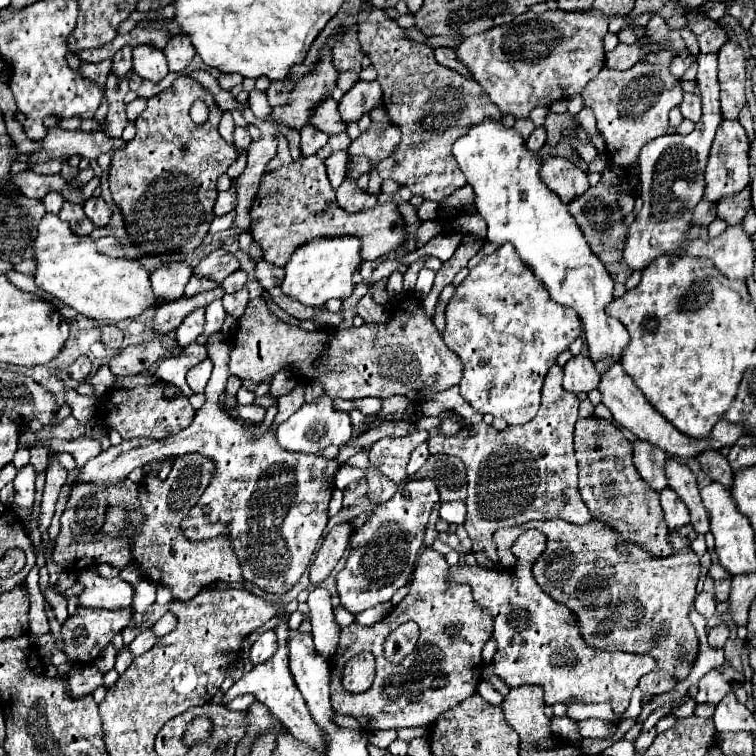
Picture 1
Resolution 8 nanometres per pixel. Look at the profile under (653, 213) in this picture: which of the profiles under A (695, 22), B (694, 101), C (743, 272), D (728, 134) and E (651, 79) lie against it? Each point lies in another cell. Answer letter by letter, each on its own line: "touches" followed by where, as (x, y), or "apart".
A: touches (708, 53)
B: touches (701, 108)
C: touches (685, 246)
D: touches (708, 157)
E: touches (642, 148)

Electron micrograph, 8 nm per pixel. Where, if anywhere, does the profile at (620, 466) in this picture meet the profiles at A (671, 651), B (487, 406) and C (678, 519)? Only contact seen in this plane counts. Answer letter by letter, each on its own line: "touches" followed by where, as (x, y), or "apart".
A: touches (631, 540)
B: apart
C: touches (663, 513)

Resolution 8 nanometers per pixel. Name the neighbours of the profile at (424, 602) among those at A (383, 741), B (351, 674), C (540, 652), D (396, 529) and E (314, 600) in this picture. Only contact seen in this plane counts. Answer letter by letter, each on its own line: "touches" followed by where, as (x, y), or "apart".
A: touches (383, 729)
B: touches (348, 661)
C: touches (473, 598)
D: touches (417, 559)
E: touches (337, 644)

